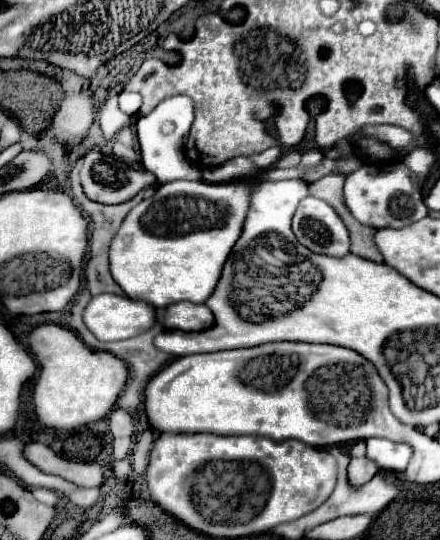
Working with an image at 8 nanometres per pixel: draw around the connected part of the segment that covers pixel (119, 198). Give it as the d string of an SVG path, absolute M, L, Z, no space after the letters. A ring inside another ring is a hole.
M92 150L84 156L84 166L82 166L82 186L84 192L90 200L94 202L102 202L102 204L122 204L130 198L134 198L140 190L152 186L156 182L156 176L144 170L136 170L128 164L124 164L122 160L118 160L116 156L106 156L98 150Z

